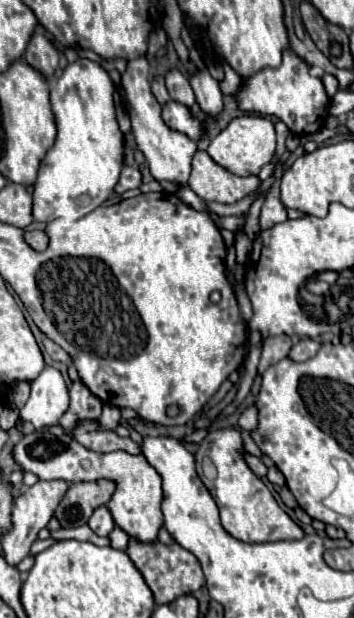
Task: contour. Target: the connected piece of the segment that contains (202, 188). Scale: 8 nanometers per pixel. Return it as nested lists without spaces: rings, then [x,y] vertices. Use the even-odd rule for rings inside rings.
[[[195,152],[193,156],[193,170],[189,178],[191,190],[203,198],[221,204],[233,204],[243,200],[245,196],[259,190],[261,178],[259,176],[235,176],[215,164],[207,152]]]

